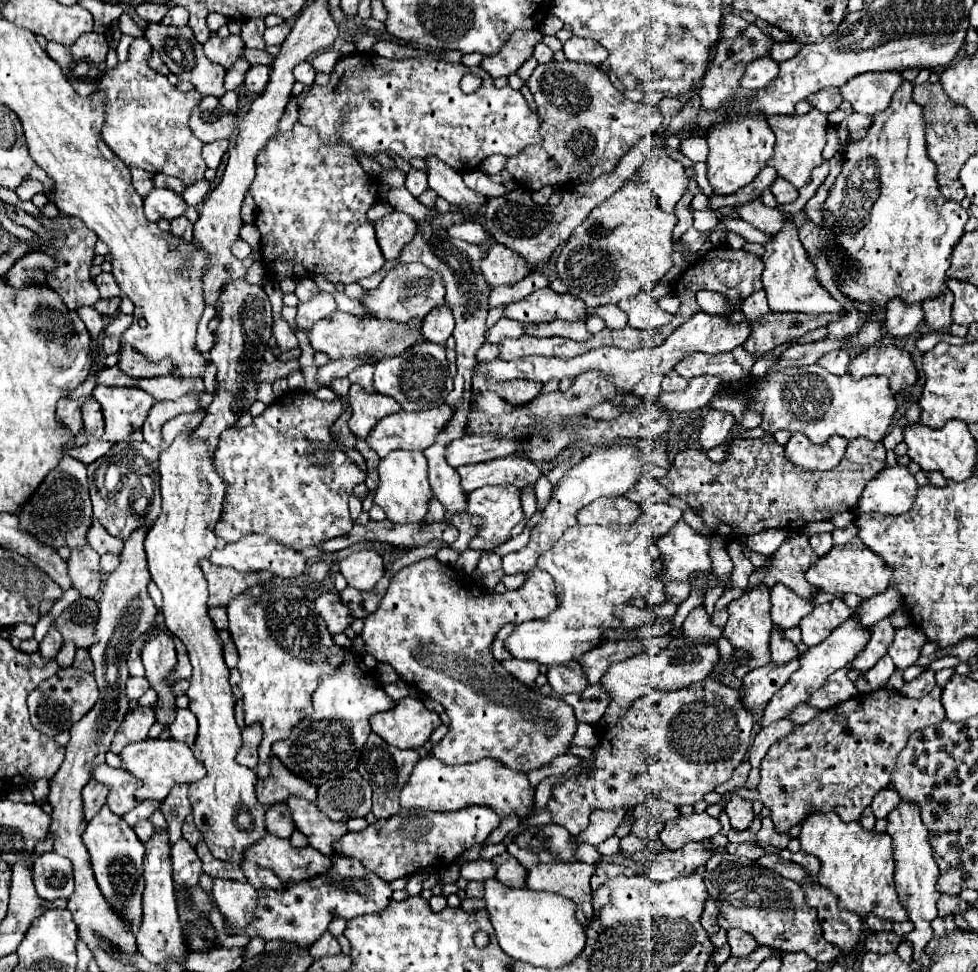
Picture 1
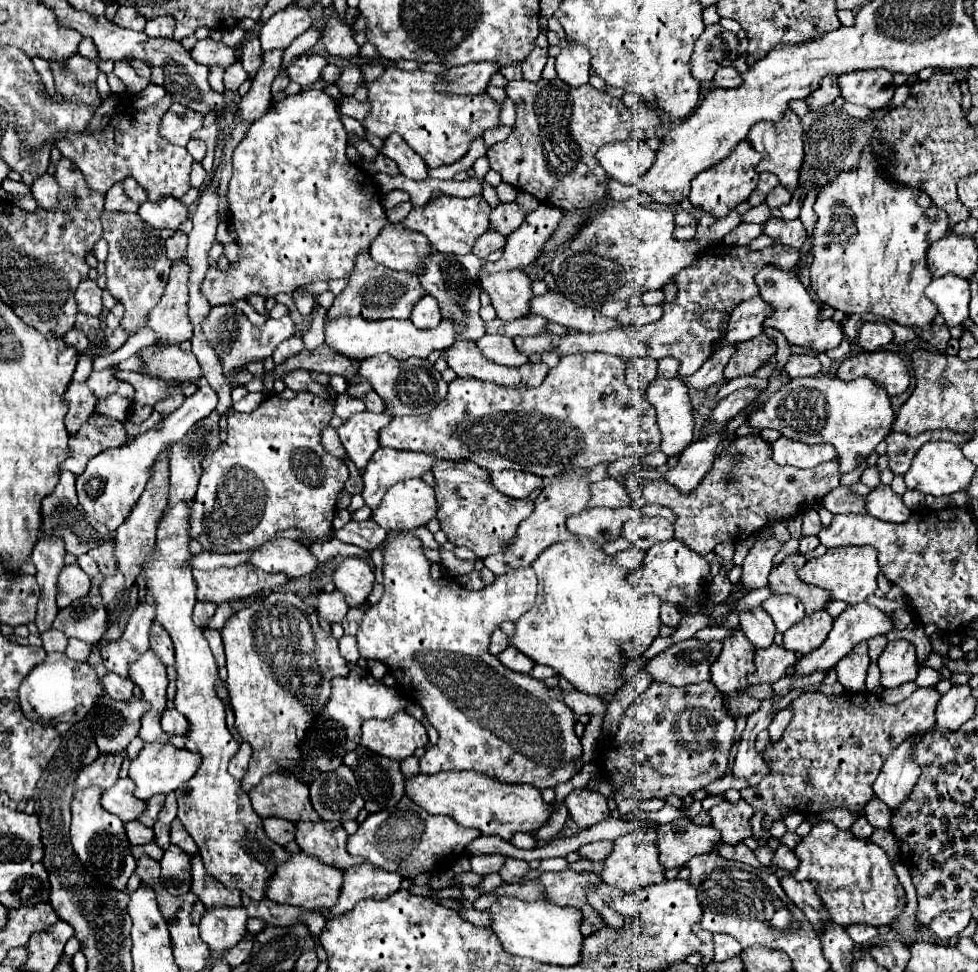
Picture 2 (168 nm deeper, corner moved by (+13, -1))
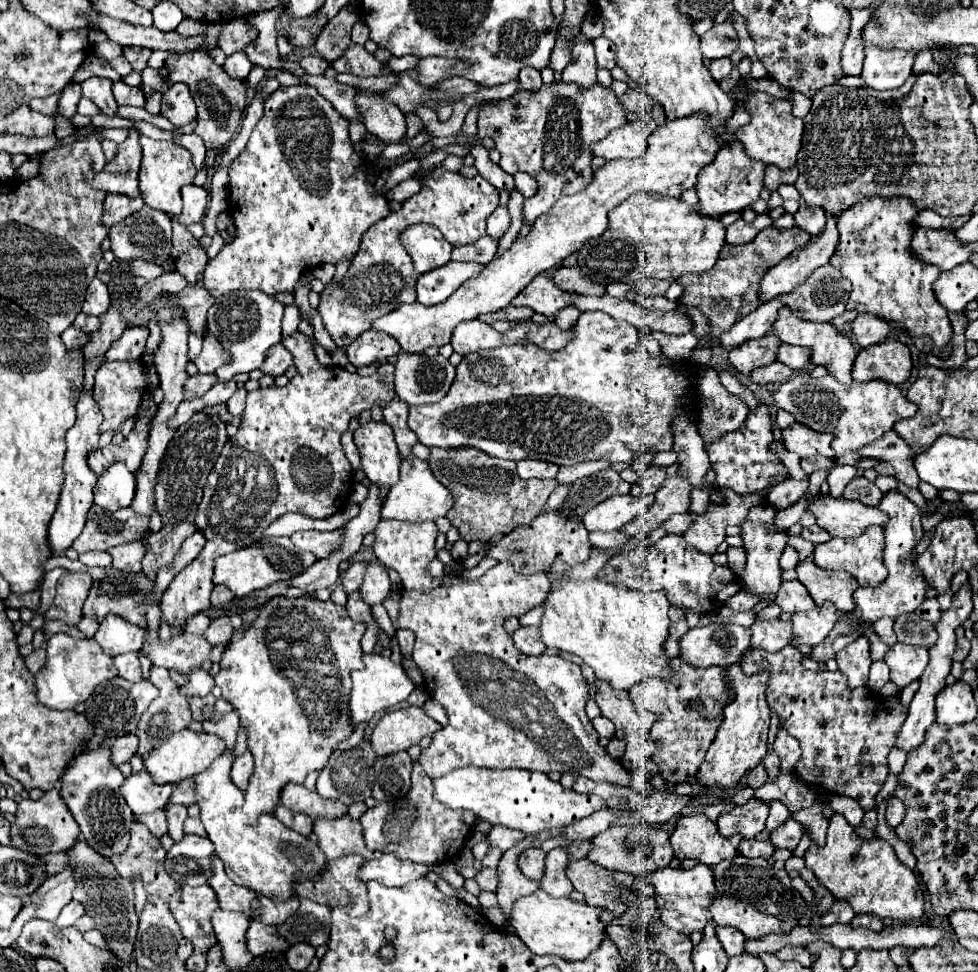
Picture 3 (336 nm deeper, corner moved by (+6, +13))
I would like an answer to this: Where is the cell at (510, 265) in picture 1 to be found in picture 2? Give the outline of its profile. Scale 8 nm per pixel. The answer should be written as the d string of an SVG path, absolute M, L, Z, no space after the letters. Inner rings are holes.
M502 270L494 274L482 274L482 290L490 296L492 306L502 320L514 320L528 314L528 302L532 298L530 278L524 270Z

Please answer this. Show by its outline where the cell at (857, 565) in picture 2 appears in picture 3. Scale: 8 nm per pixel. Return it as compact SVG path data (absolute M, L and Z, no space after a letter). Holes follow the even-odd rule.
M869 526L857 538L831 538L829 542L815 546L813 560L819 568L845 570L845 572L853 574L861 586L877 586L887 576L887 568L883 564L883 544L885 544L883 528L881 526Z

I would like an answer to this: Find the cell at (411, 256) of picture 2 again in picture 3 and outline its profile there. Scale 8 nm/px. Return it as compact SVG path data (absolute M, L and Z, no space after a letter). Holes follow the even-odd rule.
M413 224L401 234L401 242L413 258L413 266L419 274L445 266L451 260L453 246L435 226Z

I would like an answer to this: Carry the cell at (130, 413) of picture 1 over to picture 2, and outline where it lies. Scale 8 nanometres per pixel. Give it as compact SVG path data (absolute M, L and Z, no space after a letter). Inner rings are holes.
M106 368L106 370L102 370L102 372L92 372L92 374L90 374L88 386L90 386L90 390L94 392L94 396L100 398L100 400L104 400L104 398L108 398L110 394L118 394L118 396L122 396L122 398L126 398L126 400L134 400L134 390L132 390L132 386L128 386L126 382L116 380L116 378L114 378L114 372L116 372L116 368Z

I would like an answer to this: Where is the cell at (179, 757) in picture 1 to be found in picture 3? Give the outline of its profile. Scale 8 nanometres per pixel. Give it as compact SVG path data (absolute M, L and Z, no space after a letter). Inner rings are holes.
M183 730L183 732L173 734L159 748L155 748L149 756L145 756L145 768L151 774L155 784L175 784L209 768L209 764L213 764L213 760L221 756L223 750L225 750L223 738L215 734L207 734L207 732Z

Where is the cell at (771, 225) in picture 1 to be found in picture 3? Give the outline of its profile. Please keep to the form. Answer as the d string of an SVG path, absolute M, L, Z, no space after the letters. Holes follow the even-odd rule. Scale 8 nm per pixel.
M801 202L799 210L795 212L795 220L801 230L815 236L817 232L821 232L825 228L825 210L821 206L809 206L809 204Z

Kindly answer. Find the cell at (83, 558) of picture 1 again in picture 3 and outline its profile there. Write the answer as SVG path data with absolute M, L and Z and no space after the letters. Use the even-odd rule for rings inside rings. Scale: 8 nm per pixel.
M67 572L57 582L53 606L45 612L45 620L61 620L67 626L77 626L83 618L83 602L91 588L91 576L85 572Z

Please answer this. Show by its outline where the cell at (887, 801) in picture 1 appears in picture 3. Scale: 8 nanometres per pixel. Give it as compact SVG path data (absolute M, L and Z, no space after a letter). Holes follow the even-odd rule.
M891 796L887 802L885 822L889 824L889 828L897 828L897 824L901 824L903 816L905 816L905 804L901 804L901 800L897 800L897 796Z

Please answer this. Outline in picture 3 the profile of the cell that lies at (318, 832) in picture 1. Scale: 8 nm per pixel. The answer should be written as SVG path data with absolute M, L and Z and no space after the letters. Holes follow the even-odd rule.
M343 816L337 820L317 818L313 832L319 838L319 848L325 852L329 860L341 858L347 854L361 854L367 860L381 856L381 852L373 852L365 846L361 822L349 816Z

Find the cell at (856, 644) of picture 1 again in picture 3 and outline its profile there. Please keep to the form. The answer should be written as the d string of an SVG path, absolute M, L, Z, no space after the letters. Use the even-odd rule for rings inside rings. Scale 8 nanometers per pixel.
M887 492L879 504L879 510L889 516L889 520L883 524L885 530L885 546L883 546L883 562L889 568L889 576L875 588L857 588L853 598L855 604L861 608L861 614L865 620L879 620L885 616L897 618L899 614L907 614L919 608L919 604L925 600L925 594L929 590L929 582L925 576L921 576L921 570L915 566L917 554L911 550L919 544L923 536L921 528L921 516L917 506L907 500L901 492Z

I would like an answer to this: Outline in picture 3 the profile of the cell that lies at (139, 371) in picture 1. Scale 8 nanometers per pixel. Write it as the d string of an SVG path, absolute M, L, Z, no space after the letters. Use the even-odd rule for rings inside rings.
M207 334L203 350L195 360L195 366L199 368L201 374L213 374L219 366L225 364L229 364L229 352L225 352L225 348L219 344L219 340L213 334Z

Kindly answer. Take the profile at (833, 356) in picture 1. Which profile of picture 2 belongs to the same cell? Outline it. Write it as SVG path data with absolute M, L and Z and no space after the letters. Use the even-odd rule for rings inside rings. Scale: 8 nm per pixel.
M792 354L788 364L786 364L786 372L790 378L798 378L798 376L818 376L822 372L822 364L818 362L816 356L806 356L806 354Z

